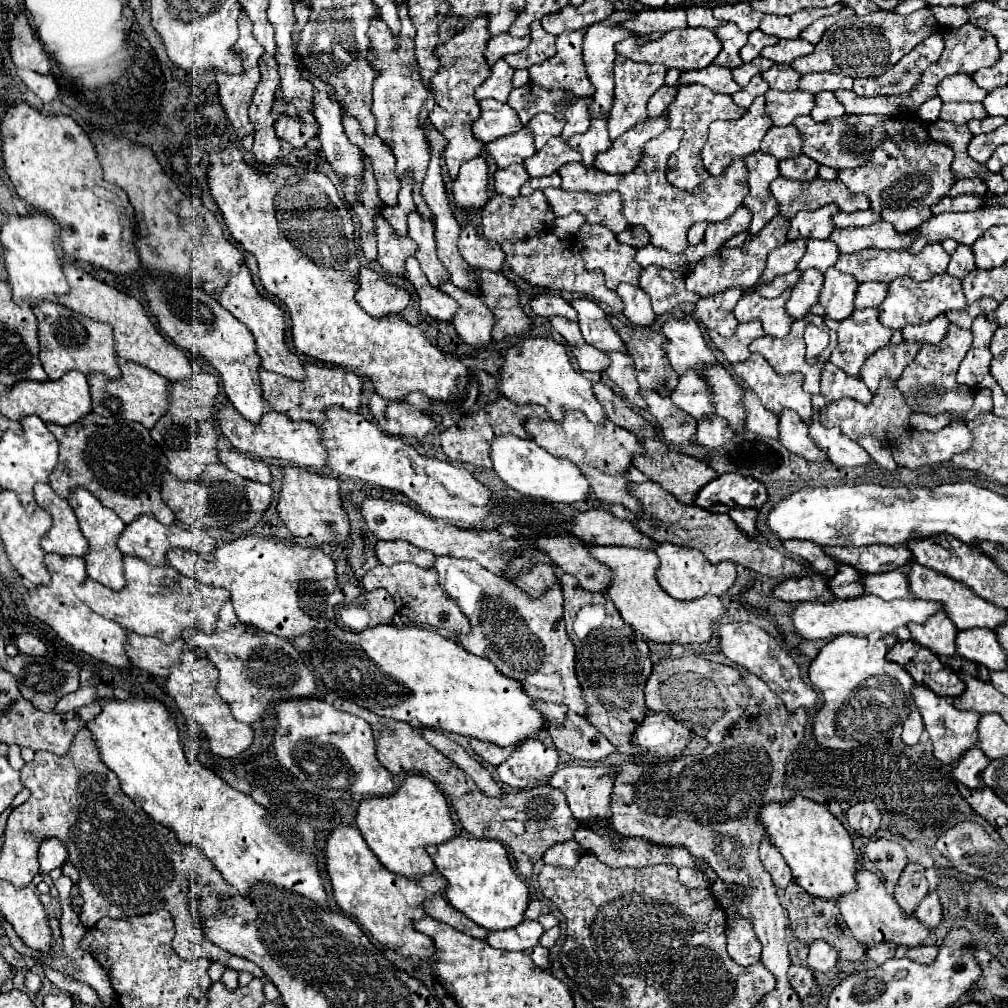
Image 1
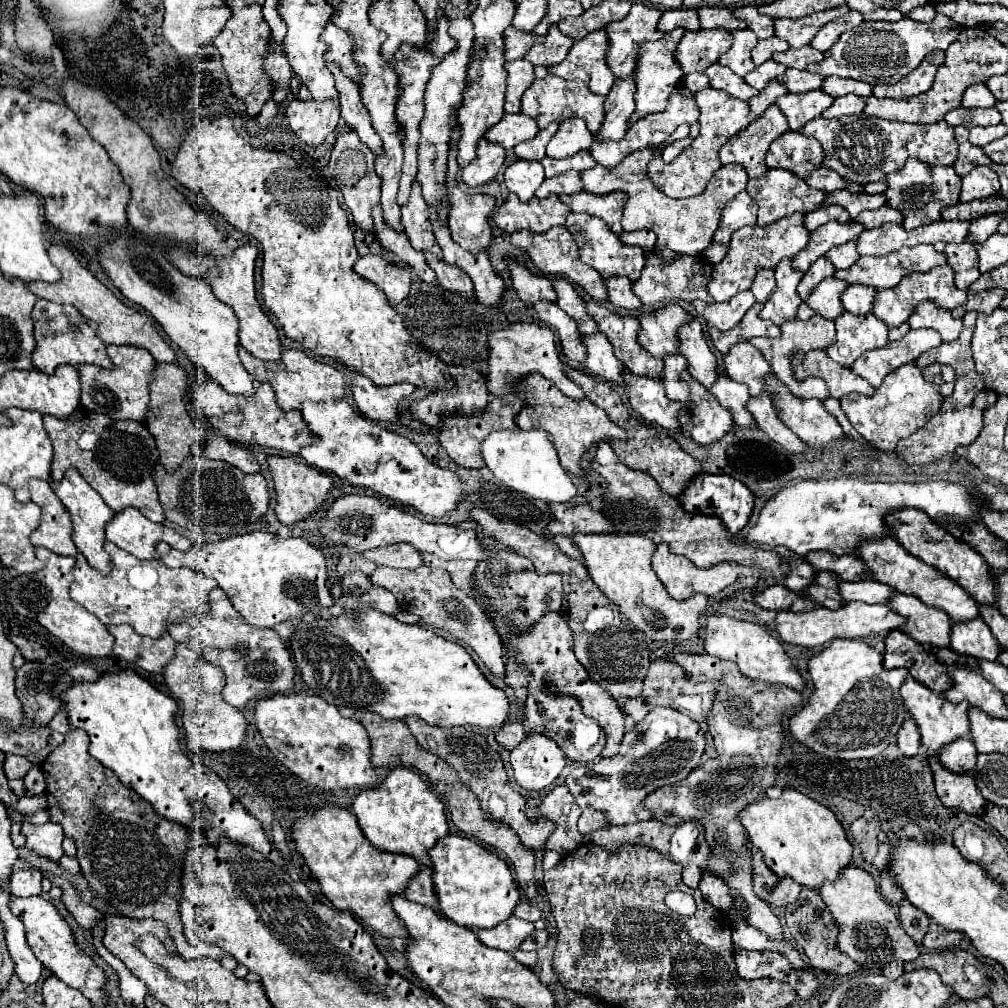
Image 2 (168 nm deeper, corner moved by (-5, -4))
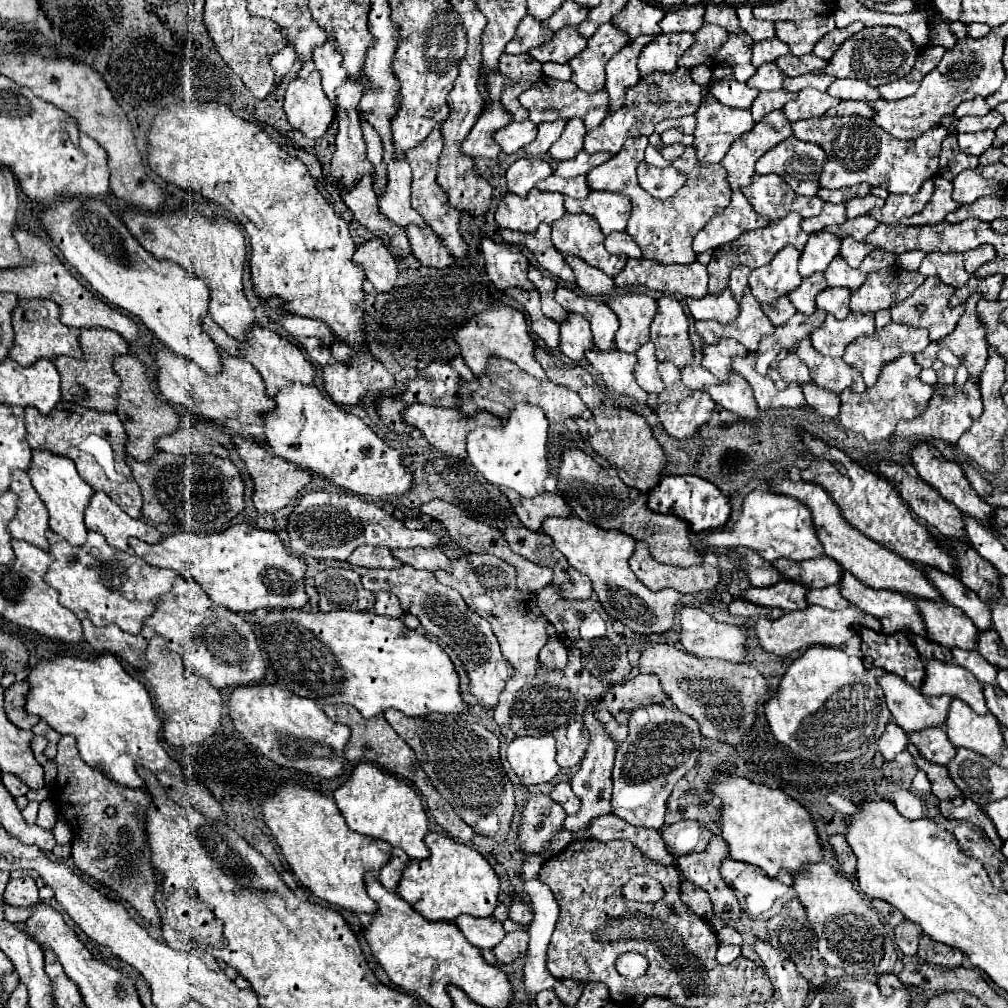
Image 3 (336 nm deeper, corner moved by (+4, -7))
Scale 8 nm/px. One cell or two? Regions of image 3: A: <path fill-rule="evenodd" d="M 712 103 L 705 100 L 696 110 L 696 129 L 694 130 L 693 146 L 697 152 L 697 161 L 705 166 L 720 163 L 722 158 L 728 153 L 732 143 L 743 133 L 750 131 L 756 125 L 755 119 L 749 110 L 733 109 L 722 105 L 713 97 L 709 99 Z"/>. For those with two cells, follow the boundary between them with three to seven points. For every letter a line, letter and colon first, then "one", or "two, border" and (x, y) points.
A: one

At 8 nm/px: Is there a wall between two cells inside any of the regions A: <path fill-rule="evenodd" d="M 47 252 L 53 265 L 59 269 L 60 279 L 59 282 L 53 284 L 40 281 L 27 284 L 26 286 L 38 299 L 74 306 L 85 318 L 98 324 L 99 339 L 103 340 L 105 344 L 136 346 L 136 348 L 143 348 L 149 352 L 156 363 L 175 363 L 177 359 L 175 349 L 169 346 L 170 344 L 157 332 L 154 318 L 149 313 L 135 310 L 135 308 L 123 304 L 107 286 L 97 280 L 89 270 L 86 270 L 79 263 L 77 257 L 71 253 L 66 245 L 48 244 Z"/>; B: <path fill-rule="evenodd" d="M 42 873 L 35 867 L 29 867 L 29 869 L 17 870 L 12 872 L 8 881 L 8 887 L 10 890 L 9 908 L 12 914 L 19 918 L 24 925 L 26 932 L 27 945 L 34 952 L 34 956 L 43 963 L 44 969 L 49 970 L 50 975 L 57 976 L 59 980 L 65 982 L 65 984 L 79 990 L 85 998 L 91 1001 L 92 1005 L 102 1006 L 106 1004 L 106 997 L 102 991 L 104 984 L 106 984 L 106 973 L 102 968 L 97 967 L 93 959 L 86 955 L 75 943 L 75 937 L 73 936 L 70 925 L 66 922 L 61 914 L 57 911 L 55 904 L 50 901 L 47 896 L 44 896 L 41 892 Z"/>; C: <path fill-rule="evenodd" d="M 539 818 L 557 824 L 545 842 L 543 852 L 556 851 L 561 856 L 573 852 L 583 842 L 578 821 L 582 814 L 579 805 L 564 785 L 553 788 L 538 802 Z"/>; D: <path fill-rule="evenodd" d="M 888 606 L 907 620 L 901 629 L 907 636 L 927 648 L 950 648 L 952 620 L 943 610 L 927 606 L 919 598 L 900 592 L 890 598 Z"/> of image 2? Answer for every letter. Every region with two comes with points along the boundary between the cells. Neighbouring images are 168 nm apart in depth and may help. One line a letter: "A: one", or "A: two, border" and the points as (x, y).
A: one
B: two, border (12, 895), (20, 897), (33, 894), (42, 895)
C: one
D: one

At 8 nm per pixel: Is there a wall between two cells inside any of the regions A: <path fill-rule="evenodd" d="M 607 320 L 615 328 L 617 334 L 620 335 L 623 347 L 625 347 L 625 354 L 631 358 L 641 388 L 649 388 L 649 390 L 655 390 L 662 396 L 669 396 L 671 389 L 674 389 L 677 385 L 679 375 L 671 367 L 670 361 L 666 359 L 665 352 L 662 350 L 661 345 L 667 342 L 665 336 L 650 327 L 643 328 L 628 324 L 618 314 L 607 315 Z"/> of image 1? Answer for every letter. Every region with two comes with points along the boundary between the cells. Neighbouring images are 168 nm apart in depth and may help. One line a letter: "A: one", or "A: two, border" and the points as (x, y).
A: one

